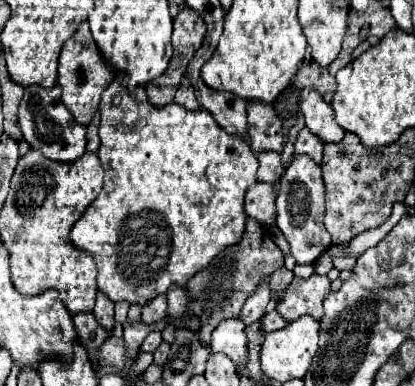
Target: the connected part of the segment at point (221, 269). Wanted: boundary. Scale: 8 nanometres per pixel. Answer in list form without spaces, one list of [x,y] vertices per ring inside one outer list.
[[[248,217],[242,239],[236,245],[226,247],[204,271],[196,273],[188,281],[188,291],[194,297],[192,313],[198,315],[202,321],[202,329],[198,331],[202,343],[206,345],[210,343],[210,333],[218,327],[220,321],[238,317],[244,299],[254,291],[258,281],[266,275],[272,275],[282,265],[284,265],[284,255],[276,247],[270,231],[256,219]]]

